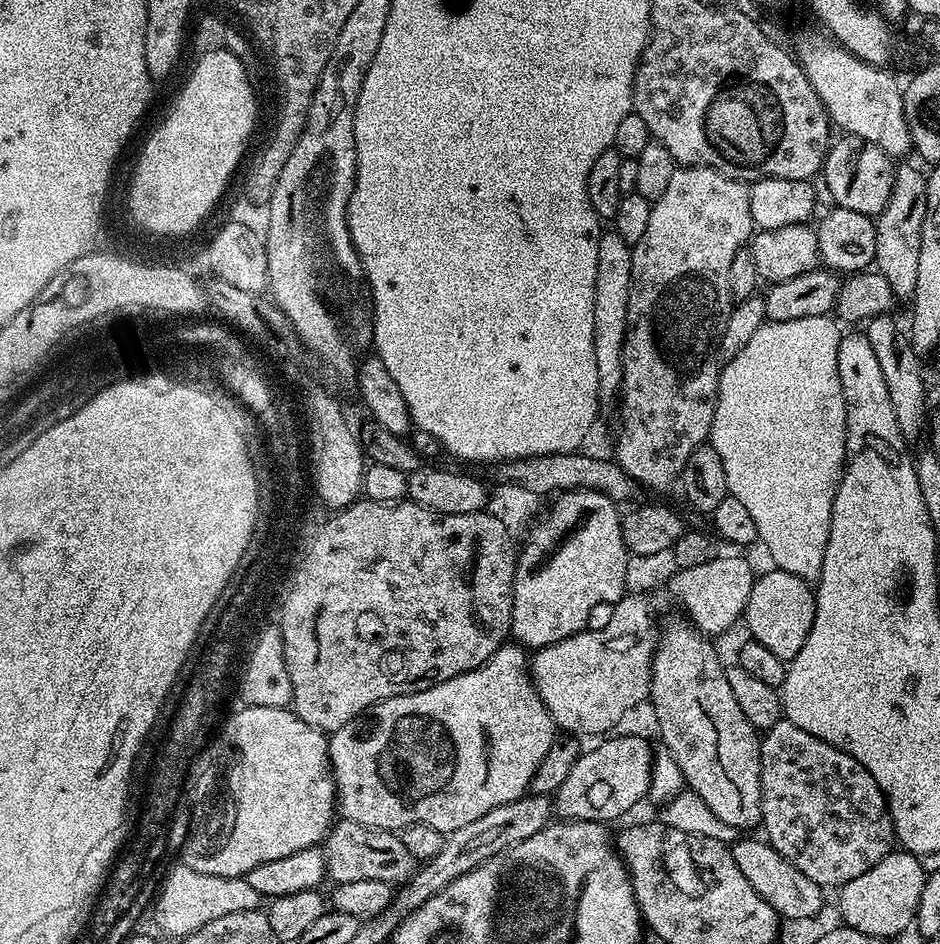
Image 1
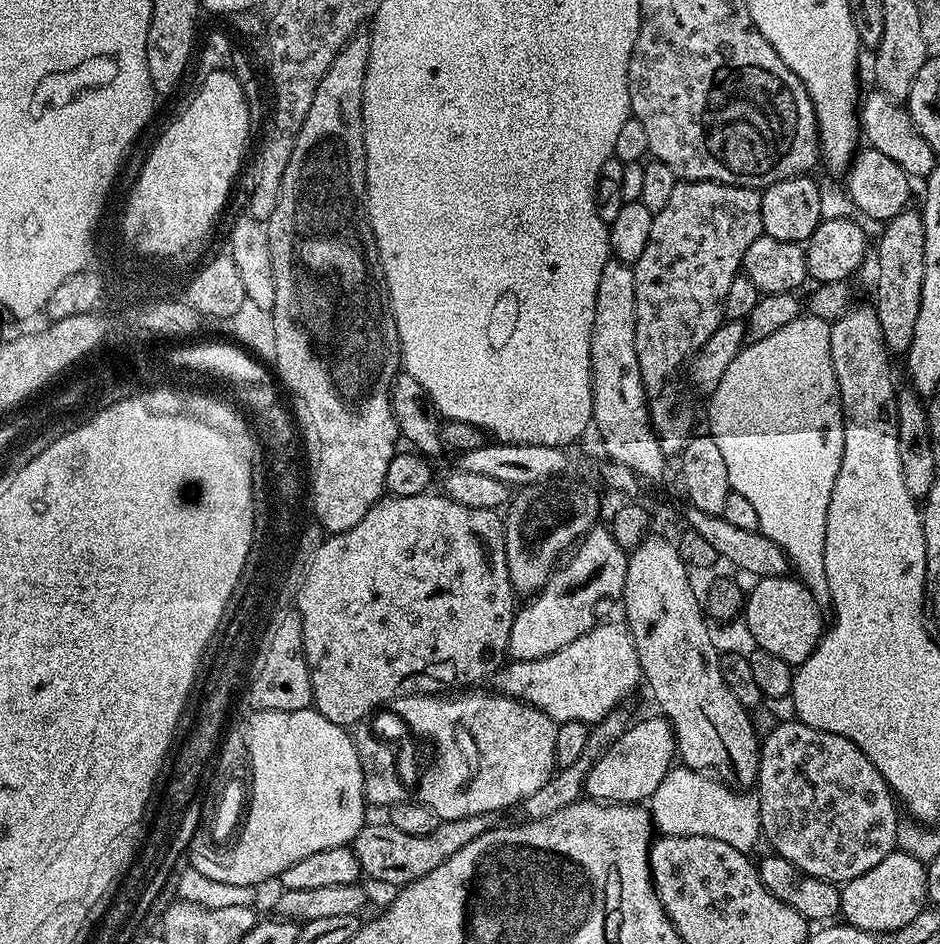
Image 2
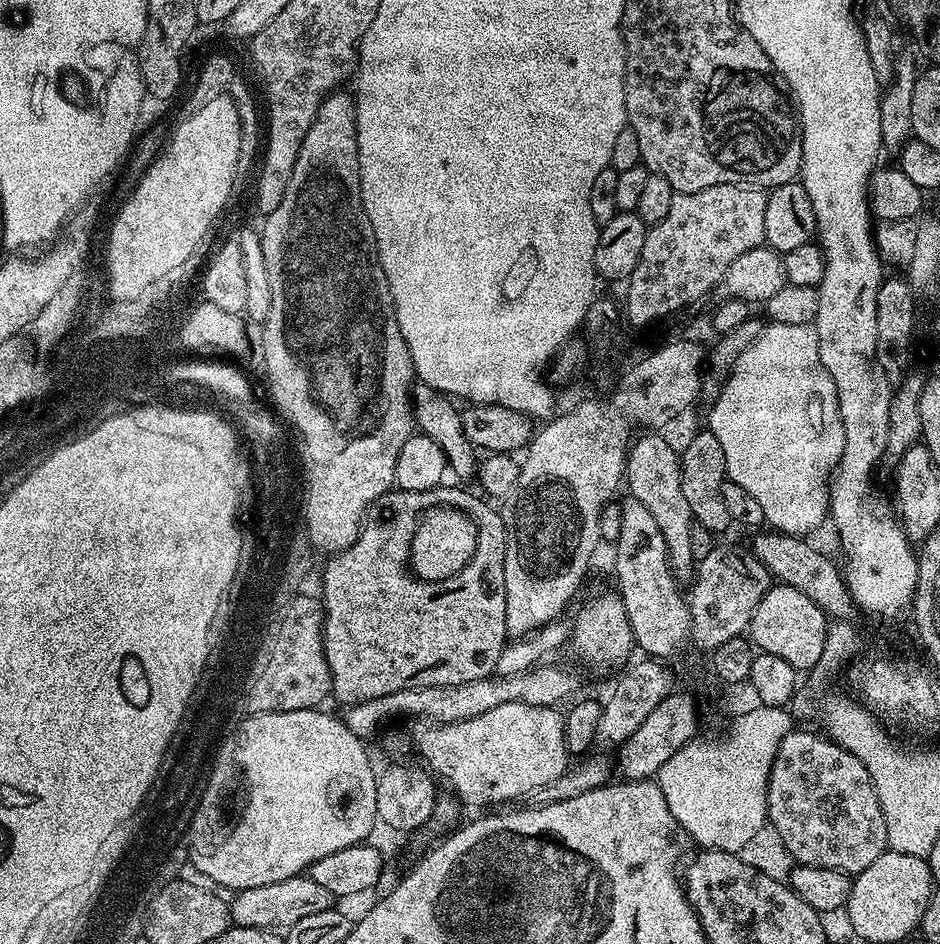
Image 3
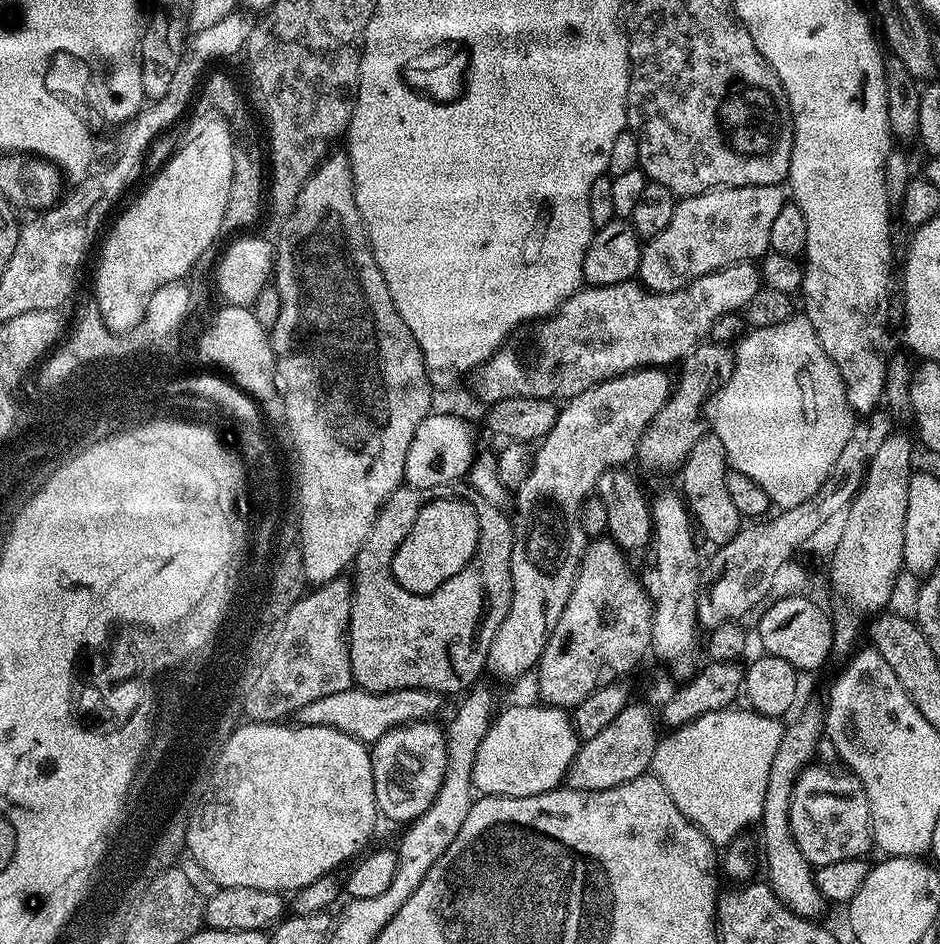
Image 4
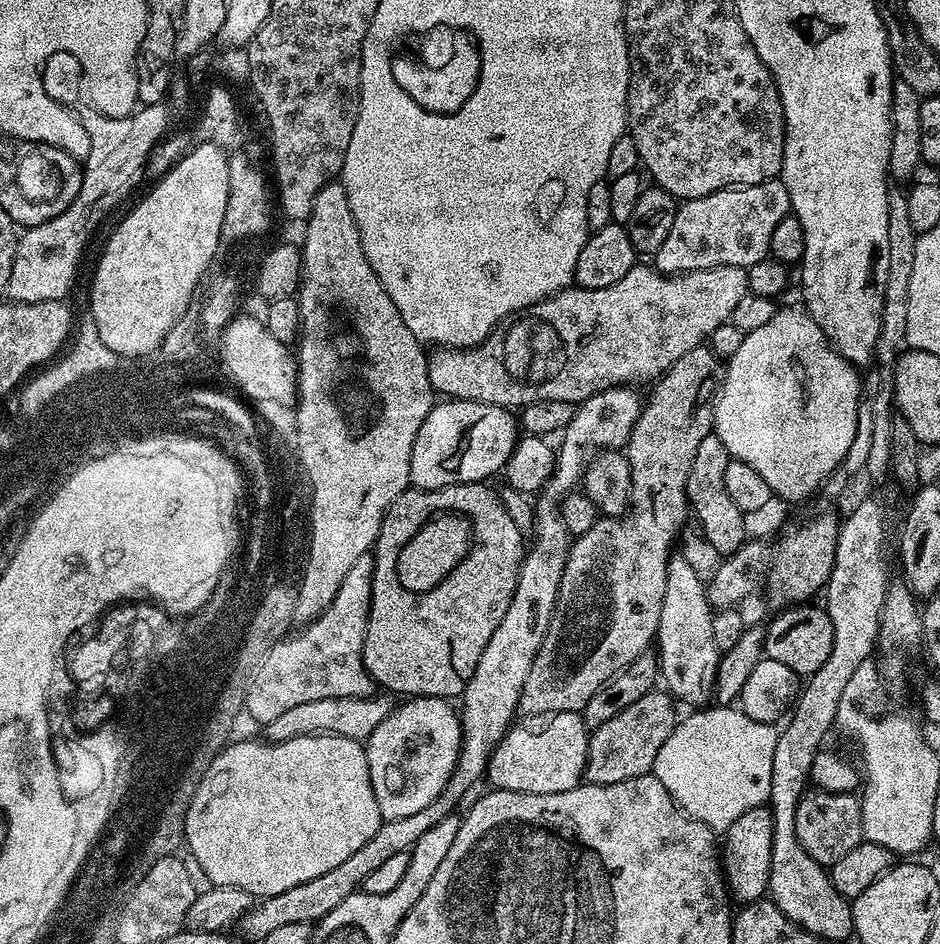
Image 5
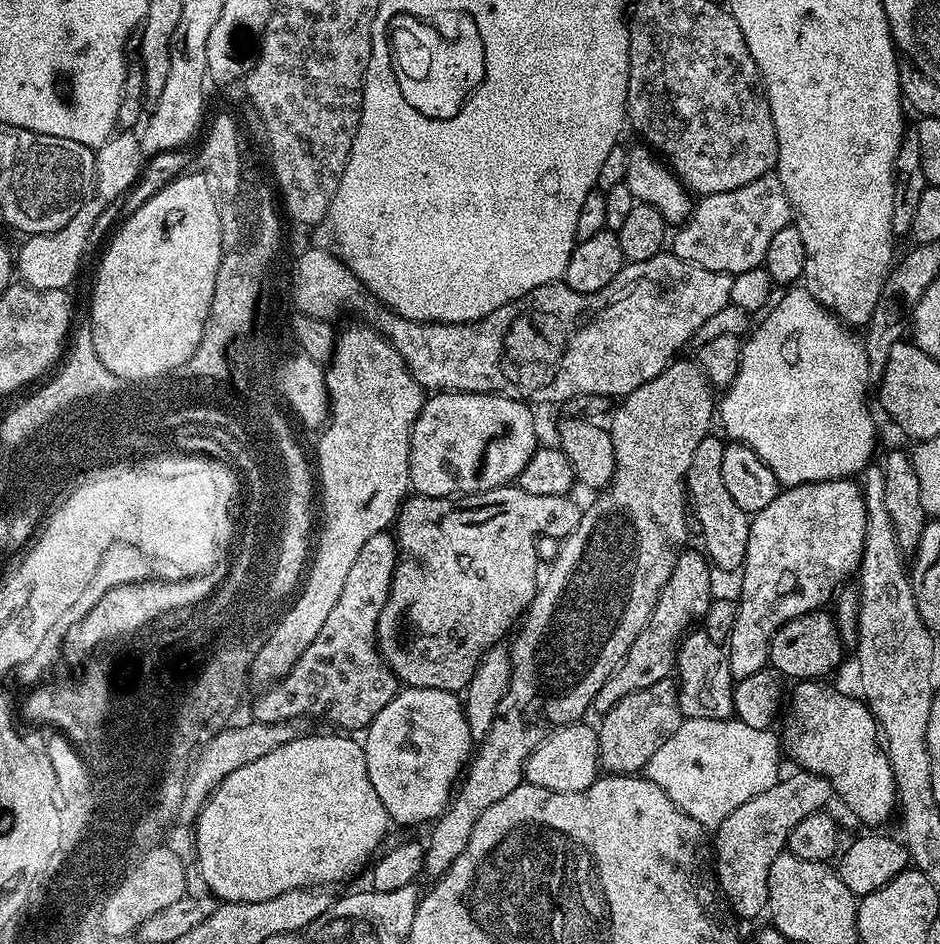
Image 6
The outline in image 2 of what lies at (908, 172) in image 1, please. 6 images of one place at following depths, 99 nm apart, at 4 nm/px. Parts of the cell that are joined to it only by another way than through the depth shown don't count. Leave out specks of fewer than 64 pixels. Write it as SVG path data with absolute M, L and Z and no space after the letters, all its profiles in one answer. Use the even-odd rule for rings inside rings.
M906 210L895 216L893 220L883 225L884 233L880 241L875 241L874 256L876 252L876 301L874 307L878 326L882 330L884 347L889 353L907 353L910 338L914 338L914 321L918 318L918 302L922 294L922 274L924 273L924 217L919 211Z

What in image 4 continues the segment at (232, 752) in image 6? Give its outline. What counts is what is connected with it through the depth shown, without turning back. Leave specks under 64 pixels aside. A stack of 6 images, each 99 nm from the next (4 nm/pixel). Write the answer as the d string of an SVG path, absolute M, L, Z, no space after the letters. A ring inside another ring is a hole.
M355 686L346 690L338 690L338 694L329 694L317 698L307 706L302 706L298 713L301 724L326 726L338 730L347 736L353 736L365 746L377 744L387 732L401 728L404 724L413 722L428 722L440 712L445 697L438 692L425 688L407 688L393 692L367 692L364 688Z

